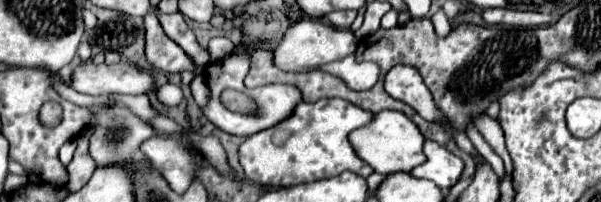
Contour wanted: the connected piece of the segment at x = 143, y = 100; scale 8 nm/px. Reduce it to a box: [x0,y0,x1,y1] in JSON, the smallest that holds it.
[110,95,158,121]

